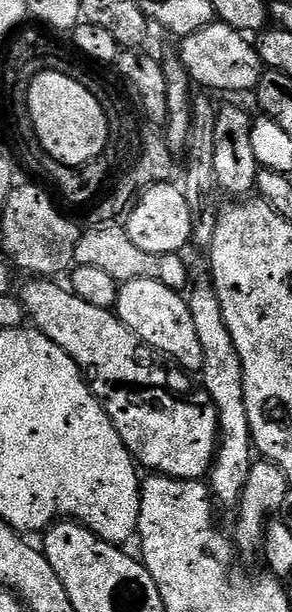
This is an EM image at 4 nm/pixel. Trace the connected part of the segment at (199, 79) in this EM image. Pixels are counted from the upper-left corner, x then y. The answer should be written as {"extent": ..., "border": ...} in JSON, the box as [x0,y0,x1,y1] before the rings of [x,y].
{"extent":[180,20,264,93],"border":[[[215,20],[213,25],[205,26],[202,30],[196,31],[187,37],[181,38],[180,56],[184,67],[188,71],[191,82],[195,86],[203,85],[206,89],[219,89],[222,93],[246,93],[257,90],[258,80],[262,78],[264,66],[262,60],[258,58],[258,50],[253,44],[250,45],[245,36],[236,32],[232,27],[228,27],[224,22]]]}

